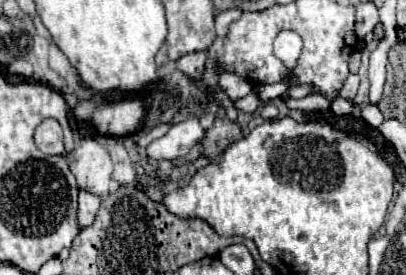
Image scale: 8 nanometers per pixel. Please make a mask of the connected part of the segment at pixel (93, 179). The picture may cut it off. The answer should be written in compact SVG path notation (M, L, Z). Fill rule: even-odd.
M84 137L78 147L66 155L66 159L80 189L94 191L100 197L108 195L112 161L100 139Z

